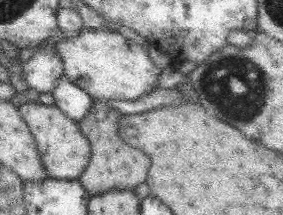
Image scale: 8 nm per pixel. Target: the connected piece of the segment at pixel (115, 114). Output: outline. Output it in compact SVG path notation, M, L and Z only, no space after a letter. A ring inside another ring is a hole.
M93 102L87 114L79 122L81 134L89 141L91 152L89 164L77 179L90 197L111 188L134 189L146 179L150 159L138 148L125 144L117 134L116 124L121 115L123 114L114 108Z

